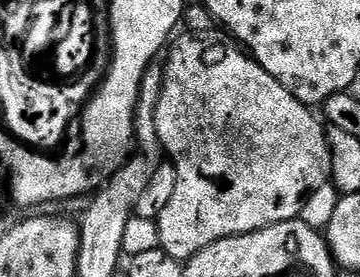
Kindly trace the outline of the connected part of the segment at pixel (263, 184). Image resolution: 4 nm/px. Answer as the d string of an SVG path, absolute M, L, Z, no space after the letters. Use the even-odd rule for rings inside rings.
M181 35L170 44L166 52L168 55L167 63L165 62L163 67L163 88L155 110L155 138L158 146L161 145L167 150L166 158L174 163L175 172L179 178L177 189L173 193L173 201L165 205L165 209L157 216L159 246L165 253L169 253L169 257L186 261L222 239L228 239L234 235L248 235L278 223L288 223L290 219L299 219L307 198L317 189L321 189L321 185L329 182L331 152L327 150L324 124L317 118L316 112L307 104L293 98L274 77L265 73L265 69L242 46L234 42L218 43L215 39L202 39L199 35Z

